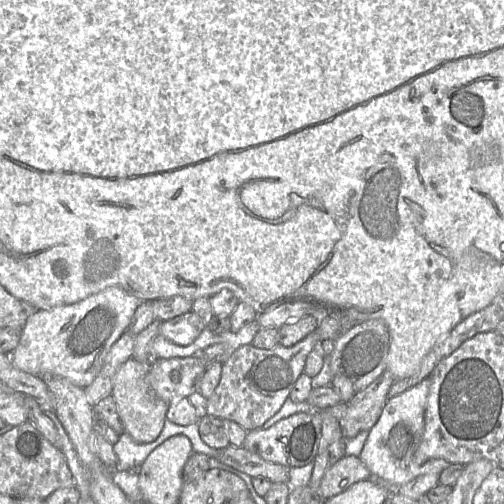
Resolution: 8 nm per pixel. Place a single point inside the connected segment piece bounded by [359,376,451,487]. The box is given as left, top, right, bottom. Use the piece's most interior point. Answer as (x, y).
(388, 453)

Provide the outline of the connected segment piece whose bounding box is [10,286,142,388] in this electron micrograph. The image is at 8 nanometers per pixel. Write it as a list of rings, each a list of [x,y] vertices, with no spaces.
[[[109,287],[75,304],[52,309],[37,309],[22,327],[20,340],[10,354],[13,365],[31,375],[54,374],[63,377],[76,386],[85,388],[99,373],[104,359],[112,345],[127,330],[140,301],[121,287]]]

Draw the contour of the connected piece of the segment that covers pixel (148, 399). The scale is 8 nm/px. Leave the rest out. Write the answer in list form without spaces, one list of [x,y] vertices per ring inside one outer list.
[[[129,358],[118,369],[111,394],[124,431],[138,443],[150,443],[159,436],[168,410],[168,404],[155,396],[147,382],[148,367],[148,364]]]

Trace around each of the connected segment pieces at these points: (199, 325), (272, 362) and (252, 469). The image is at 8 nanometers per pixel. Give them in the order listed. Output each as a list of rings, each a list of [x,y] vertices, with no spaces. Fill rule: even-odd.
[[[192,311],[160,323],[159,335],[171,342],[186,346],[191,344],[205,329],[200,317]]]
[[[314,331],[291,347],[277,345],[272,349],[260,349],[252,344],[241,346],[222,364],[220,382],[207,399],[207,415],[234,421],[246,431],[261,428],[289,397],[295,382],[304,373],[308,354],[317,343]]]
[[[228,445],[221,449],[214,458],[251,477],[262,476],[269,479],[272,483],[289,482],[288,467],[266,461],[258,454],[247,450],[242,446],[235,447]]]

